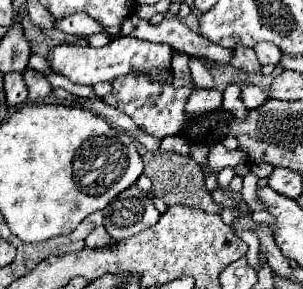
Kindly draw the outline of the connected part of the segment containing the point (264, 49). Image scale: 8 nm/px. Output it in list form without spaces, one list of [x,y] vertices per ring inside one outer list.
[[[262,41],[262,43],[258,43],[254,47],[254,51],[256,51],[256,57],[258,57],[258,61],[262,65],[276,65],[280,61],[280,57],[282,57],[280,49],[274,43],[264,43]]]

